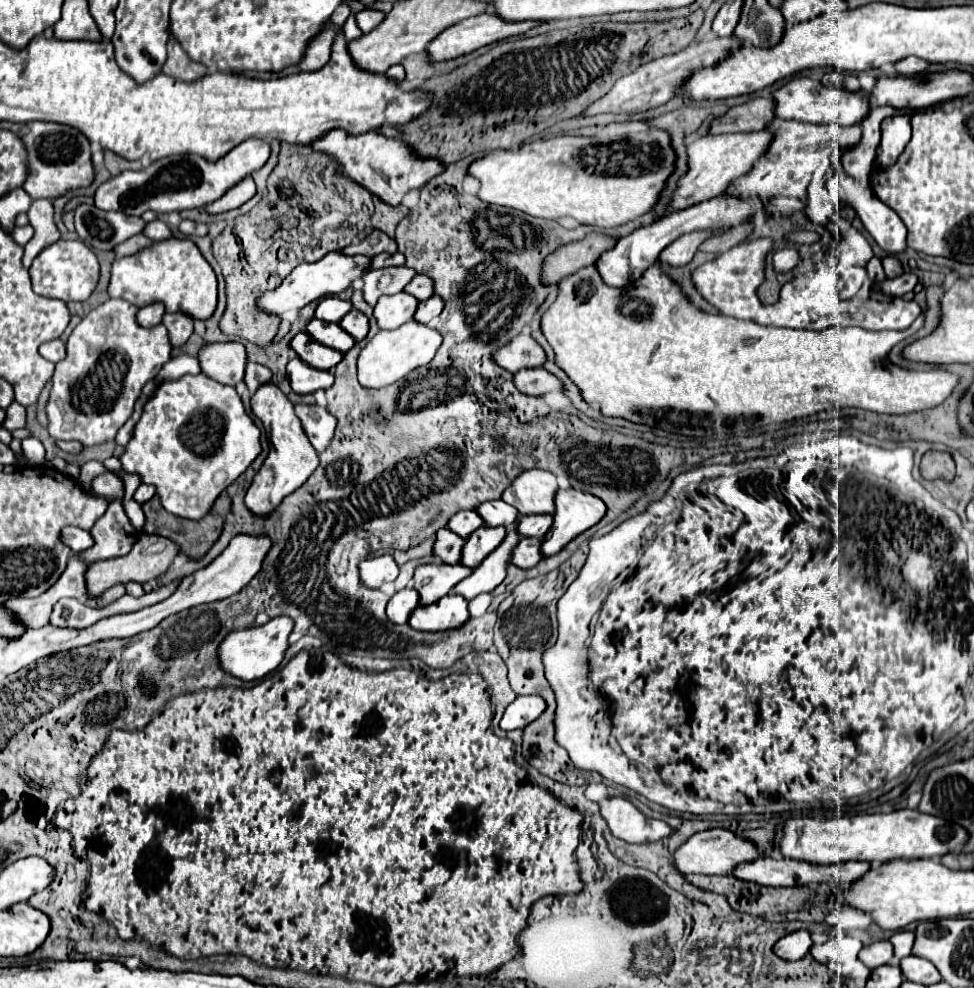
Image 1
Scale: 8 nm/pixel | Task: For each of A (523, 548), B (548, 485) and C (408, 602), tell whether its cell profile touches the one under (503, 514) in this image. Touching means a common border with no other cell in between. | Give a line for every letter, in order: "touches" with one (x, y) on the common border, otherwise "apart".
A: apart
B: touches (511, 505)
C: apart

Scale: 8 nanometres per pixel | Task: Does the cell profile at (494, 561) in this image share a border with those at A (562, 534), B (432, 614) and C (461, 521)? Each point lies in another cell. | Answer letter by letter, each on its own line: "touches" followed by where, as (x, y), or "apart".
A: apart
B: touches (463, 596)
C: apart

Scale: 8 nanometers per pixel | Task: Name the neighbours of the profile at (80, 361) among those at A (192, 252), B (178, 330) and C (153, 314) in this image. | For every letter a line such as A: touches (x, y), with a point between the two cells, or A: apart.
A: touches (125, 300)
B: touches (168, 336)
C: touches (143, 326)

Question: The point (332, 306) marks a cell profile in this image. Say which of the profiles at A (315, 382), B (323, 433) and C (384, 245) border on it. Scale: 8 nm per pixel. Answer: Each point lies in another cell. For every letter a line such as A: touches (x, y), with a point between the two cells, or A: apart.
A: apart
B: apart
C: apart

